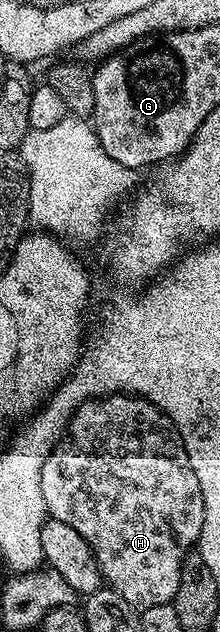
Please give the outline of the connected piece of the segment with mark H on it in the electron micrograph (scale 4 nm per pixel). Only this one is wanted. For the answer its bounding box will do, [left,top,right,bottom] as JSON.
[42,393,204,612]

